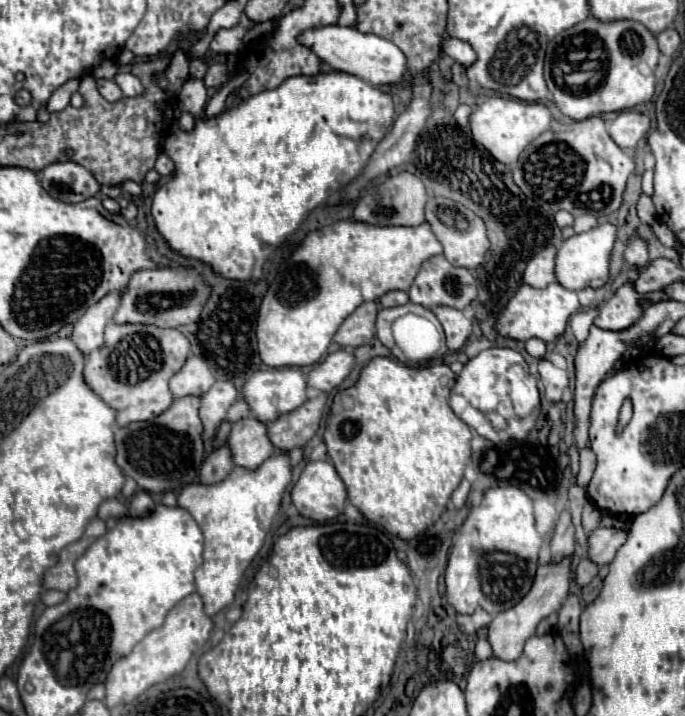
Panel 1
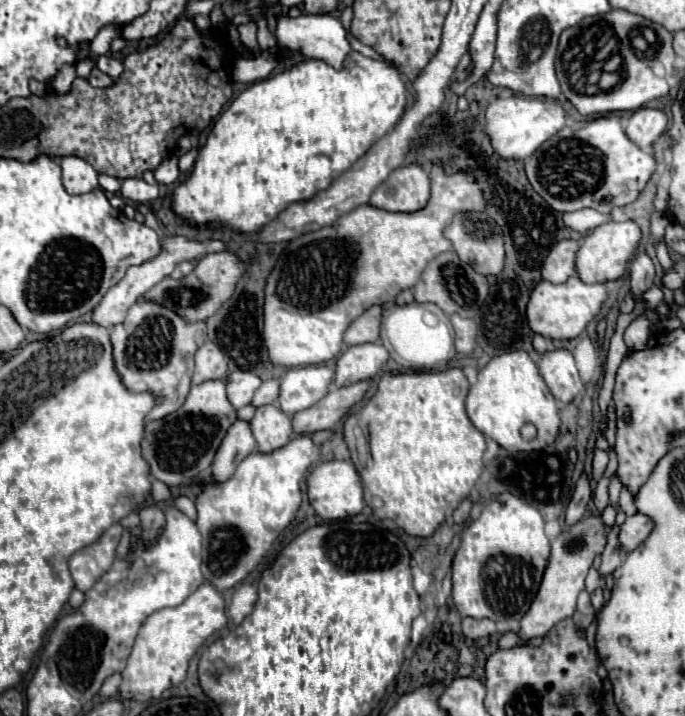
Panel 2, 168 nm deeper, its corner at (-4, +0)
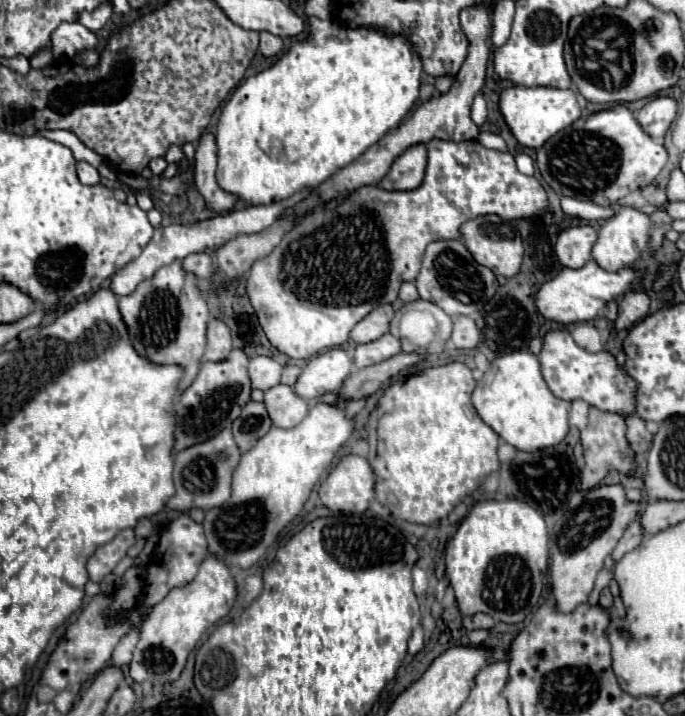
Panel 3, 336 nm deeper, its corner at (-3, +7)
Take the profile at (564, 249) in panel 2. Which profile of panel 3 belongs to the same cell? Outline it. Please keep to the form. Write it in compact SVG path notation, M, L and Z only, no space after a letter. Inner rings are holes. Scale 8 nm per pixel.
M577 225L559 233L554 250L559 263L569 269L579 269L591 259L591 245L597 239L597 231L591 225Z

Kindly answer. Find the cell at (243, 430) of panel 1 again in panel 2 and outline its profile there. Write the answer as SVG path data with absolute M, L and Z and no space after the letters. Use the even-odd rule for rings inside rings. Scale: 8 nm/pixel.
M276 404L258 406L250 424L260 452L270 452L274 448L284 446L294 434L292 416L282 412Z

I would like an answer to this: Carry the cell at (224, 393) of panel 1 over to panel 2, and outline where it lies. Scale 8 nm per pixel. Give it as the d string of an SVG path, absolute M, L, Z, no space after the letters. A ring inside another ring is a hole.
M232 372L228 378L228 400L232 402L234 408L242 408L246 404L252 402L254 392L258 390L258 386L262 384L260 376L250 374L250 372Z

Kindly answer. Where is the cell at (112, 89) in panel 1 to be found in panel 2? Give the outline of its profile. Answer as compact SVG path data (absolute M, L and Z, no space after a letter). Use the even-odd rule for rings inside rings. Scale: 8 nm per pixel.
M92 68L90 76L88 76L88 82L90 82L92 86L96 86L96 88L106 88L106 86L112 86L114 80L112 80L108 74L100 72L98 68Z

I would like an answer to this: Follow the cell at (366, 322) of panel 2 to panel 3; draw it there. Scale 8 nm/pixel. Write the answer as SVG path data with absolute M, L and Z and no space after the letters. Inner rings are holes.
M379 305L369 315L365 315L351 331L355 343L371 343L389 331L389 319L393 317L391 305Z

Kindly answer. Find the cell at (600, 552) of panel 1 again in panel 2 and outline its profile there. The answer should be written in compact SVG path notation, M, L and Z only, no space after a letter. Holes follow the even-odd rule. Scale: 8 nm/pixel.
M636 512L636 514L628 516L626 522L624 522L622 528L620 528L622 548L624 548L626 552L636 550L636 548L650 536L652 528L654 528L654 522L652 522L652 518L648 518L646 514Z

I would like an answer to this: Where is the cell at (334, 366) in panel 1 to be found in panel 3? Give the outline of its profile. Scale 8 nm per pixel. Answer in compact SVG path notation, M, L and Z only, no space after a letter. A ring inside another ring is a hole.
M385 333L377 341L355 345L353 365L357 369L361 369L361 367L367 367L367 365L381 363L385 359L391 359L397 353L399 353L399 339L395 339L391 333Z

